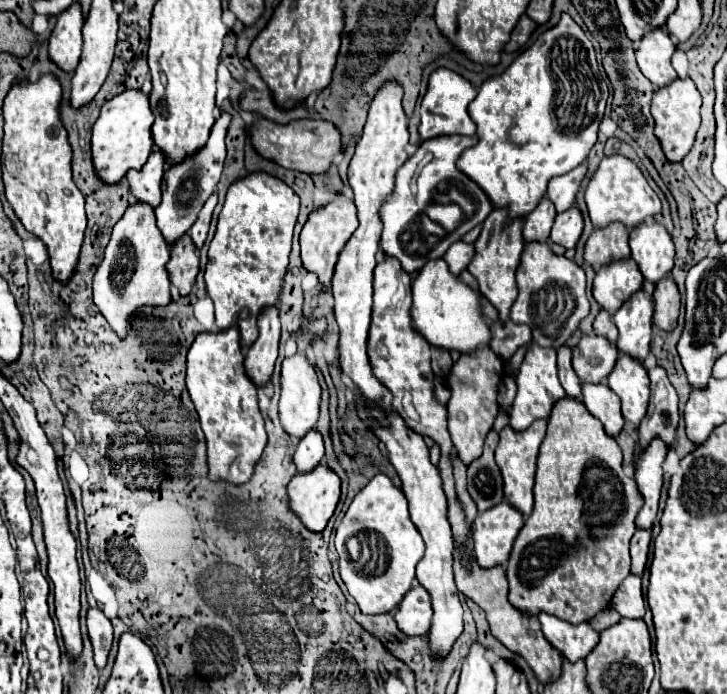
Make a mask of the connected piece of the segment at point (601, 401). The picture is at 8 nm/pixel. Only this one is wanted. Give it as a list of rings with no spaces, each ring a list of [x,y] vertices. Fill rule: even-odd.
[[[582,384],[584,406],[588,412],[604,424],[608,436],[616,438],[624,426],[624,418],[620,412],[620,398],[606,384]]]

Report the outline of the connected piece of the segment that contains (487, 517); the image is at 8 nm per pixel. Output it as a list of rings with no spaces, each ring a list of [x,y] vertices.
[[[506,502],[478,514],[474,520],[474,556],[480,568],[508,562],[512,544],[524,526],[524,516]]]

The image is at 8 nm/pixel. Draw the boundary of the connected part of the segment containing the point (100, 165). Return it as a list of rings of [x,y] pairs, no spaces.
[[[126,90],[102,106],[98,120],[92,126],[92,162],[100,182],[108,186],[118,184],[128,170],[140,170],[146,164],[154,146],[150,134],[152,122],[154,116],[150,112],[148,96],[140,90]]]

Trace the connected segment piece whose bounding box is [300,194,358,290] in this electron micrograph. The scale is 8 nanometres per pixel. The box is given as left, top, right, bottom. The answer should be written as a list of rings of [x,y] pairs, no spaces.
[[[338,194],[334,202],[330,202],[328,206],[314,210],[308,218],[308,222],[302,228],[300,234],[300,246],[302,246],[302,262],[304,268],[308,272],[314,272],[322,284],[322,290],[330,290],[330,282],[332,282],[332,274],[334,274],[334,266],[338,262],[338,254],[342,252],[342,248],[346,246],[346,242],[350,240],[350,236],[354,234],[354,230],[358,228],[358,220],[356,220],[356,210],[354,210],[354,202],[350,198],[346,198],[344,194]]]

